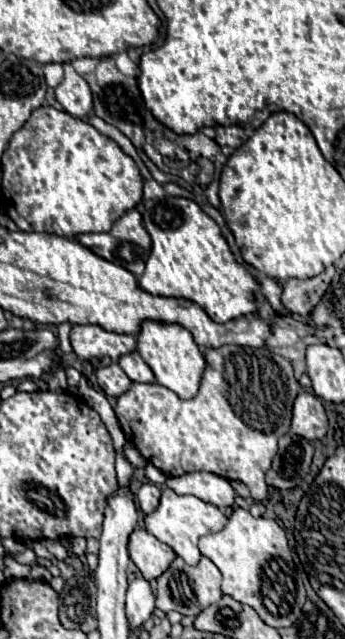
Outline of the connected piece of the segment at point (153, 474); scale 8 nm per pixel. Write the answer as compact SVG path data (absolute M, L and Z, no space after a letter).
M147 464L147 466L145 466L145 478L147 478L149 482L157 484L157 486L161 486L161 484L167 480L167 476L165 476L161 470L157 470L153 464Z

